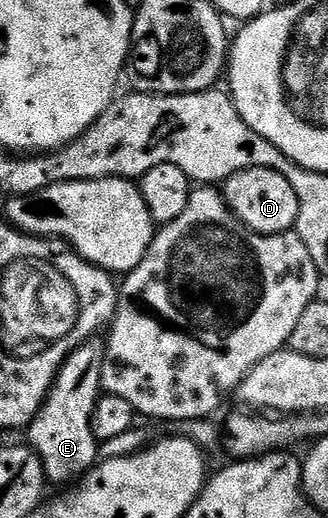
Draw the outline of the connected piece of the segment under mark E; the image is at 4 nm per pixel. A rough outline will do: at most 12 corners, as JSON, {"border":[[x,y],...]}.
{"border":[[103,340],[60,366],[26,430],[51,484],[97,464]]}

